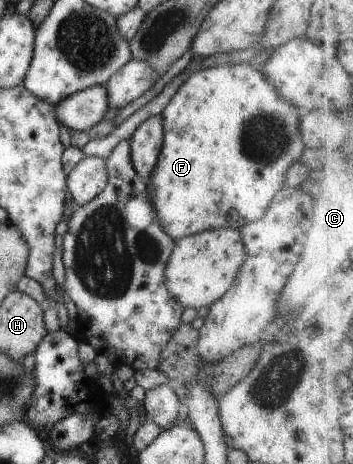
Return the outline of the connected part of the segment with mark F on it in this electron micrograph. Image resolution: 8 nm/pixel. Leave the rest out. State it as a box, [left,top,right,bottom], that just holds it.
[146,64,309,241]

